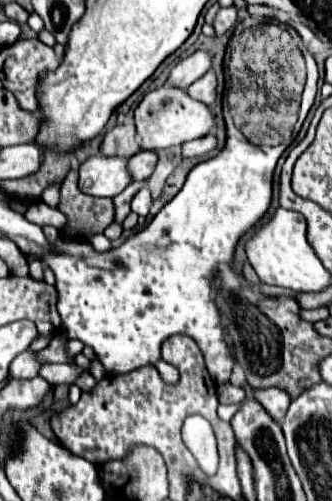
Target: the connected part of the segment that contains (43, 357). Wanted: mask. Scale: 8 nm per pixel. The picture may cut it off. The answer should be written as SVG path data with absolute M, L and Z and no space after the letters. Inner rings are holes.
M63 332L55 334L51 344L41 350L41 352L35 352L37 360L41 364L47 364L47 362L67 362L67 354L65 354L65 342L67 342L67 336Z

